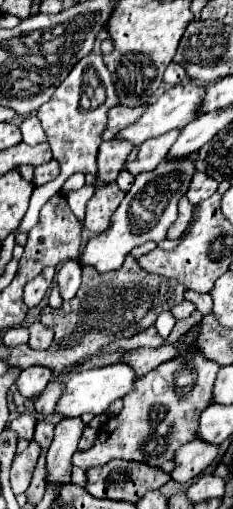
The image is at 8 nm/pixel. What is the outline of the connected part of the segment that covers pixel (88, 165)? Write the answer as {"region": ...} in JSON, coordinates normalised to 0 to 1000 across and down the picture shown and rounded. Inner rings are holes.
{"region":[[[382,104],[373,112],[356,112],[356,116],[305,136],[305,143],[288,147],[288,155],[245,171],[236,187],[227,187],[202,202],[185,202],[185,206],[167,210],[159,230],[167,230],[167,238],[176,238],[202,269],[210,269],[210,285],[219,285],[227,308],[236,308],[236,312],[253,316],[253,324],[262,324],[262,340],[253,340],[253,348],[227,352],[219,360],[185,363],[185,367],[150,367],[150,375],[142,375],[142,383],[133,383],[124,415],[116,415],[116,422],[99,426],[82,454],[124,454],[124,450],[159,438],[167,411],[193,403],[193,395],[202,395],[210,387],[227,387],[227,383],[270,367],[270,360],[279,360],[313,340],[348,336],[348,340],[399,340],[399,344],[408,344],[408,301],[416,301],[416,293],[425,293],[425,285],[433,285],[433,277],[442,277],[442,273],[433,273],[433,261],[442,261],[442,253],[451,253],[451,246],[459,246],[459,242],[451,242],[459,218],[468,218],[476,210],[494,210],[494,206],[502,206],[494,171],[485,171],[485,163],[476,163],[468,139],[459,139],[459,132],[451,132],[451,124],[442,124],[442,116],[433,116],[433,104]],[[382,143],[408,143],[416,155],[425,155],[425,163],[451,171],[451,198],[442,198],[416,214],[356,214],[356,210],[339,206],[348,187],[356,187],[356,171],[365,171],[365,163],[373,163],[365,151],[373,151]]]}

